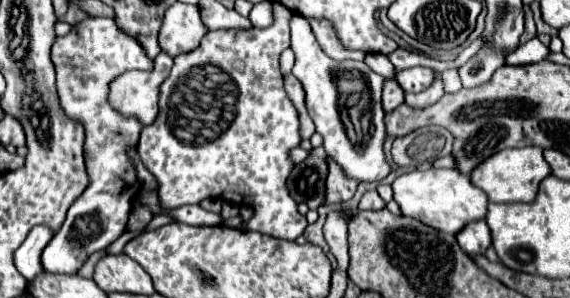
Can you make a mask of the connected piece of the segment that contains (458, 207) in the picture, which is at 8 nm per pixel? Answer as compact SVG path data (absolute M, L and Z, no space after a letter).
M414 169L410 173L402 173L392 181L394 201L398 203L402 215L418 219L428 227L434 227L444 233L456 235L466 223L484 219L488 197L484 191L474 187L466 175L458 169Z

